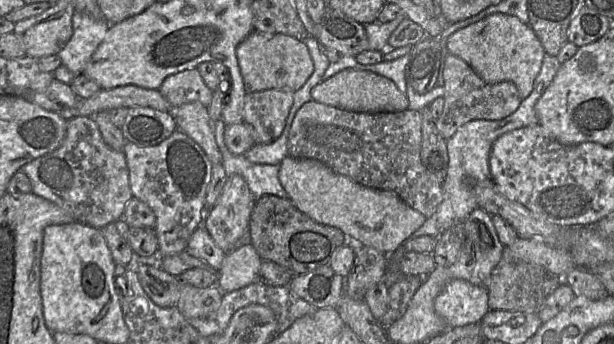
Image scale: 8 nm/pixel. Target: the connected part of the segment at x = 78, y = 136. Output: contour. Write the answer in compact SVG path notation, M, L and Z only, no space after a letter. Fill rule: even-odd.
M75 117L67 121L67 131L61 145L31 162L21 170L32 181L32 192L41 196L69 213L76 222L102 229L123 218L125 207L133 198L129 183L129 170L123 151L111 149L101 136L93 117Z

